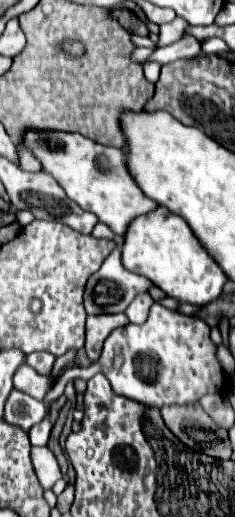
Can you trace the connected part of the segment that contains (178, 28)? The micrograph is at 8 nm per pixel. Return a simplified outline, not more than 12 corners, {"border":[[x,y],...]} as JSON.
{"border":[[181,18],[163,24],[157,46],[179,40],[189,24]]}

